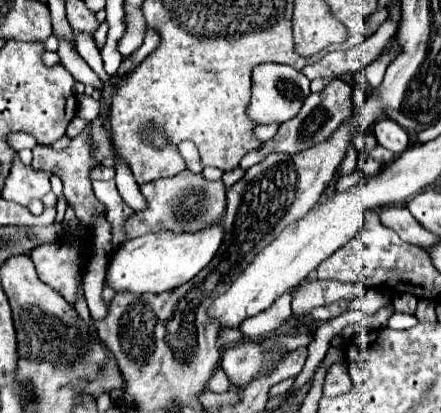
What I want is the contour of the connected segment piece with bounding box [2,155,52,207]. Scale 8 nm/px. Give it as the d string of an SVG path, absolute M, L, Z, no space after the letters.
M16 155L12 171L2 189L2 197L26 207L30 199L34 197L42 199L50 191L50 177L52 177L50 171L36 171L34 167L22 165Z

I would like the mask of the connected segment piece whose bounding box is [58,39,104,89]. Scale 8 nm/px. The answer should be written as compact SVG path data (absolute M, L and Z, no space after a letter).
M58 39L58 55L62 65L74 75L80 77L80 81L84 81L84 85L94 85L96 89L104 87L104 83L96 77L96 73L86 65L86 61L78 55L76 47L72 43L68 43L68 39Z

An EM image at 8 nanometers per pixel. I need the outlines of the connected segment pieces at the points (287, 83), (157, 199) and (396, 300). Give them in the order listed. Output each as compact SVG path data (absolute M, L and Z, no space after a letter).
M262 63L254 69L254 87L252 87L252 99L248 105L248 117L254 123L270 125L284 121L290 121L298 115L304 99L310 95L310 81L290 65L278 65L278 63Z
M184 169L174 177L140 185L140 191L148 207L142 211L134 211L124 221L122 227L128 239L146 233L156 233L160 229L174 233L184 233L184 231L196 233L198 229L206 229L206 225L214 225L214 221L220 221L226 211L226 187L222 185L222 181L208 181L202 177L202 173L192 173L190 169Z
M398 293L398 295L394 295L392 297L392 305L394 305L394 309L398 313L408 313L408 315L416 313L416 299L410 293L402 293L402 295Z

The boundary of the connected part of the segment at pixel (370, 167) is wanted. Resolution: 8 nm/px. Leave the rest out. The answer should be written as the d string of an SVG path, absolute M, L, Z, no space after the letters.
M360 153L360 155L358 155L358 167L360 167L368 177L374 177L374 173L380 173L380 169L382 169L382 165L380 165L376 159L372 159L370 155L366 155L366 153Z

